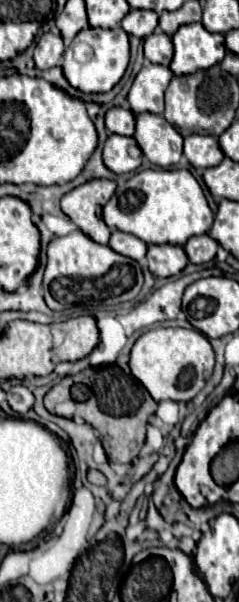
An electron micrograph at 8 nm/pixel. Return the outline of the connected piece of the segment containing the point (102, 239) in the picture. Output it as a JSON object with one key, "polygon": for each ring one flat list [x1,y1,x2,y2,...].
{"polygon":[[88,181,72,189,72,193,66,193,60,205,62,211,84,235,88,235,92,241,100,245,106,245,110,229,108,225,104,225,102,207,108,203,114,191,116,191,114,181]]}

